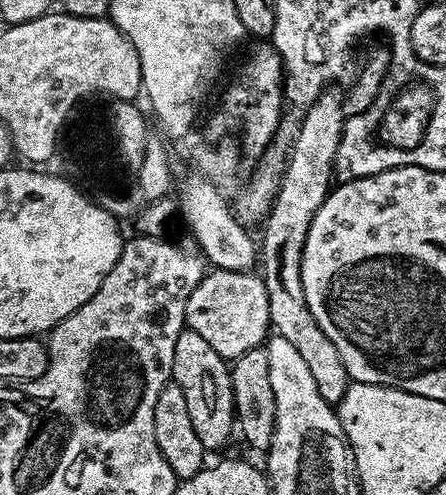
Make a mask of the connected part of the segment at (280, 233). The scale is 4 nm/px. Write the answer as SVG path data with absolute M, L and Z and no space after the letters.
M382 46L375 50L370 62L364 70L359 71L353 81L354 86L348 94L344 94L338 86L330 86L317 96L316 102L303 113L302 124L287 157L282 178L279 180L278 192L267 213L260 236L260 275L266 281L268 290L268 310L270 311L270 327L280 338L284 338L304 358L312 378L316 378L316 387L320 389L320 398L324 402L337 406L351 384L351 378L344 362L340 358L340 350L332 346L332 338L320 330L320 322L312 318L312 310L308 310L308 302L304 298L304 282L302 281L302 251L308 226L328 197L333 179L335 154L342 136L346 118L364 111L375 101L382 89L387 74L390 52Z

